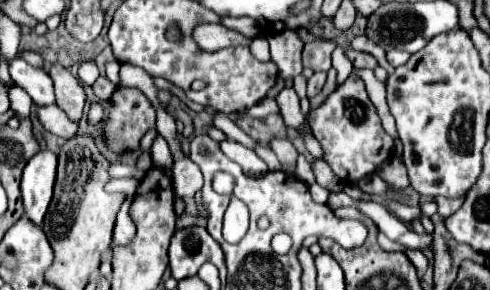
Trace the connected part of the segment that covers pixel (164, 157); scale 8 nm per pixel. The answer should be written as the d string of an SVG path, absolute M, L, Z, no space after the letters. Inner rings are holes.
M157 134L152 146L152 160L168 167L173 164L173 159L169 149L169 145L162 135Z

